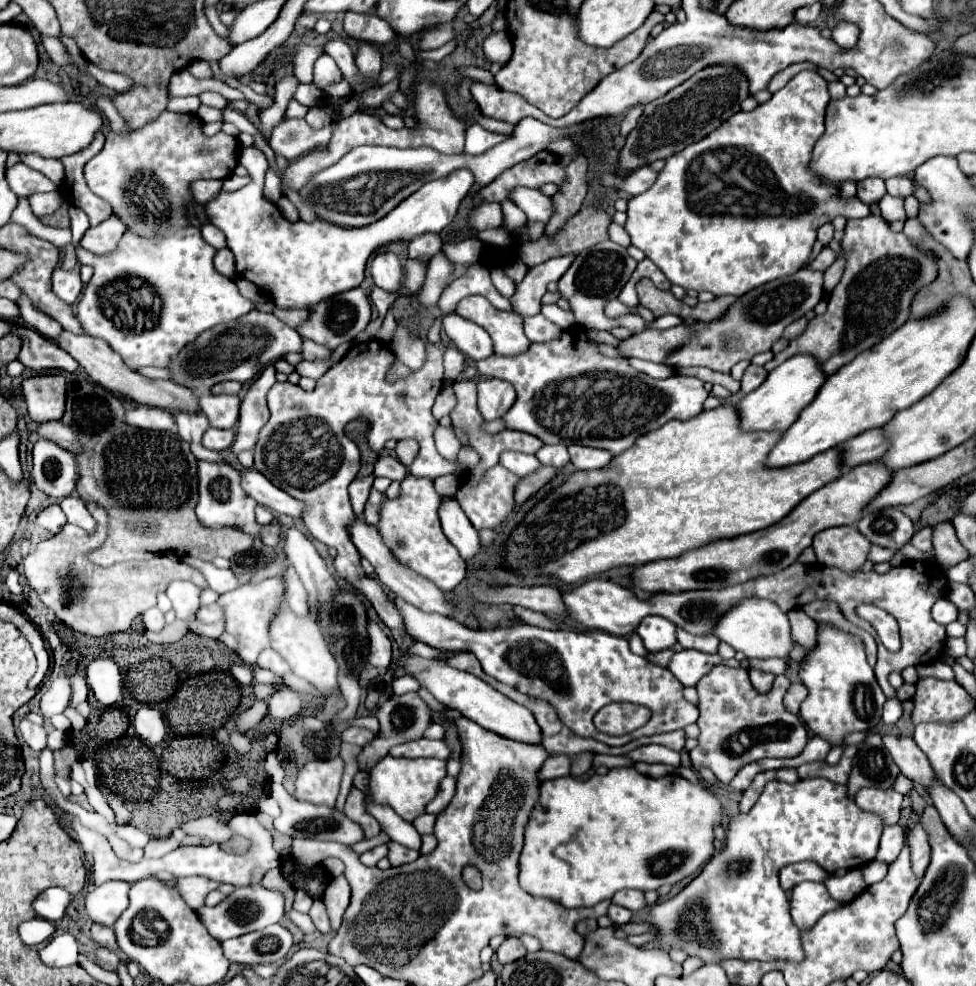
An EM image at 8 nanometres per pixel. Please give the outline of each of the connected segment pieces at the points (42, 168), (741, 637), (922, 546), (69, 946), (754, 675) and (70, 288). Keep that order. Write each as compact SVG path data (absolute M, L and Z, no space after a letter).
M31 155L31 157L23 157L21 159L25 165L29 165L31 169L43 173L45 177L49 177L55 185L59 185L65 177L65 171L63 171L63 163L59 159L43 159L43 157L37 157L37 155Z
M749 599L749 601L741 601L741 605L735 605L729 613L725 613L725 617L721 617L717 629L713 629L713 635L729 643L735 651L743 651L745 657L749 659L787 657L795 647L795 639L791 635L787 615L779 609L779 605L773 605L773 601L765 601L765 599Z
M925 527L925 529L921 529L919 533L915 533L915 535L913 535L911 545L915 545L919 551L927 553L927 551L931 551L931 549L933 549L931 537L933 537L933 527Z
M63 933L53 937L41 951L39 957L49 967L67 967L77 963L77 941L73 935Z
M757 669L749 670L750 681L759 693L766 693L772 687L775 676L769 672L759 672Z
M79 263L71 271L55 267L53 277L51 277L53 279L53 293L69 305L73 305L77 301L81 289L83 289L83 283L79 279L79 269L81 269Z

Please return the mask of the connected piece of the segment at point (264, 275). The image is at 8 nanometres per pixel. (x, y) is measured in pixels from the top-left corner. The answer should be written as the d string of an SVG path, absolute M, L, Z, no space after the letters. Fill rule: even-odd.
M243 147L239 161L247 167L251 181L233 193L219 191L219 195L207 203L207 215L211 223L225 233L227 249L235 255L237 273L267 293L277 307L285 309L309 309L323 299L359 287L367 259L379 247L395 241L413 241L425 233L441 233L449 227L459 203L473 187L473 175L459 169L445 179L425 183L391 213L365 227L341 227L323 219L291 223L263 197L263 177L269 167L265 155L257 147Z

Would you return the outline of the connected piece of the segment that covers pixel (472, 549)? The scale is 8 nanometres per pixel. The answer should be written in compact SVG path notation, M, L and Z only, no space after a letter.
M445 499L441 503L439 519L445 537L459 549L461 557L465 561L471 559L479 551L479 537L473 525L469 525L469 519L465 517L461 505L457 505L457 499Z

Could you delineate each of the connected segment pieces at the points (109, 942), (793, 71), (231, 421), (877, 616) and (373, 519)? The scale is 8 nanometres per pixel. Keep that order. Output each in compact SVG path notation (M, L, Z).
M95 923L95 925L91 927L91 937L93 937L101 947L105 947L105 949L111 949L111 951L119 949L119 947L117 947L117 941L115 941L115 933L113 933L111 927L97 925L97 923Z
M795 63L795 65L789 65L787 69L783 69L781 73L777 73L773 79L771 79L771 83L769 83L769 91L771 93L775 93L775 91L779 91L785 83L789 83L789 79L793 77L793 75L797 75L799 71L803 71L803 69L813 69L815 71L815 65L813 63Z
M205 395L199 399L201 411L207 415L209 425L217 429L231 429L239 419L237 395Z
M859 605L859 607L857 607L857 615L859 615L861 619L869 621L869 623L875 627L881 643L883 643L889 651L899 651L899 647L901 647L901 641L899 641L899 626L893 615L889 615L887 611L883 611L883 609L875 607L875 605Z
M371 487L371 493L369 493L369 499L367 499L367 505L365 505L365 521L371 523L371 525L377 525L379 521L379 507L381 507L381 501L385 499L383 493L377 493L375 487Z

